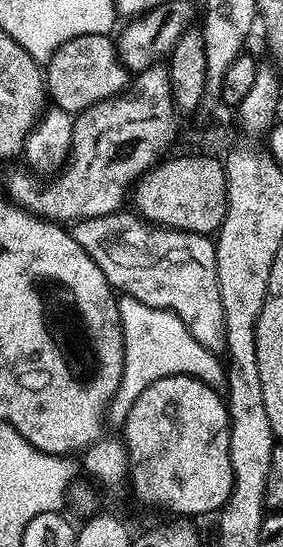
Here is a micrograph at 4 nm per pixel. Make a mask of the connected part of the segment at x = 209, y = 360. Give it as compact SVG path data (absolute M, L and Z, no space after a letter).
M122 295L117 301L117 309L121 315L121 329L125 343L123 358L123 374L115 394L107 405L107 420L117 426L124 425L127 414L131 414L131 406L135 406L135 398L151 386L151 382L159 382L159 378L168 376L193 376L211 386L217 392L224 393L227 388L227 368L221 364L214 353L208 352L187 330L187 326L173 312L162 308L152 308L143 302Z

